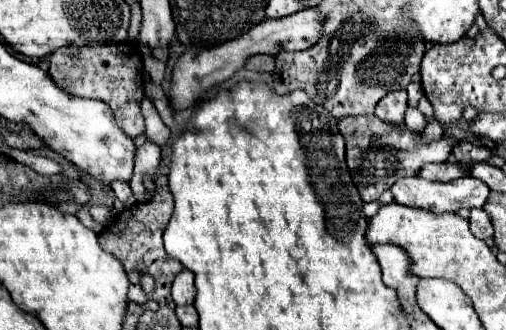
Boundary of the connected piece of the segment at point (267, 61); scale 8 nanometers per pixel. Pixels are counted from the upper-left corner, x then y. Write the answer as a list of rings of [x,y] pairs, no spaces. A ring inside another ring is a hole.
[[[253,55],[245,63],[245,69],[259,71],[259,73],[273,73],[275,71],[275,57],[271,57],[271,55]]]

